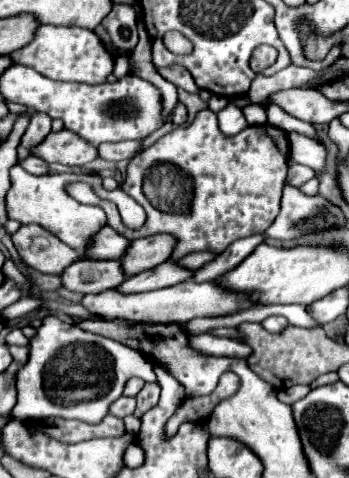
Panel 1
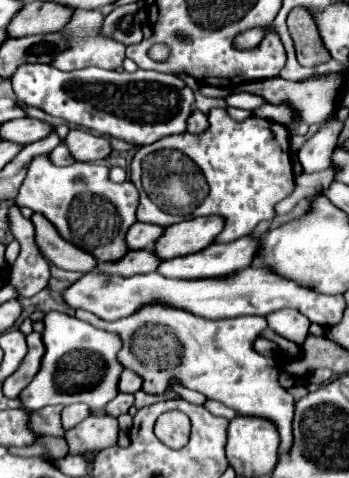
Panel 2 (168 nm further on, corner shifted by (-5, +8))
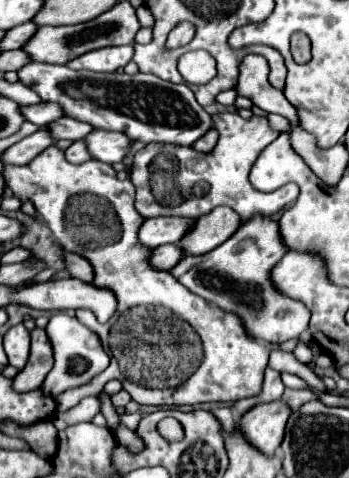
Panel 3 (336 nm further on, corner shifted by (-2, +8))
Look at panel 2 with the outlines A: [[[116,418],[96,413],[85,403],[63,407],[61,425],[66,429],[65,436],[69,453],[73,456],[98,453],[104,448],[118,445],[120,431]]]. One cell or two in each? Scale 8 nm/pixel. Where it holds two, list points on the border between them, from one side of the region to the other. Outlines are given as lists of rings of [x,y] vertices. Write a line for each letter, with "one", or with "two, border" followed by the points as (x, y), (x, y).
A: two, border (95, 413), (90, 414), (66, 430)

